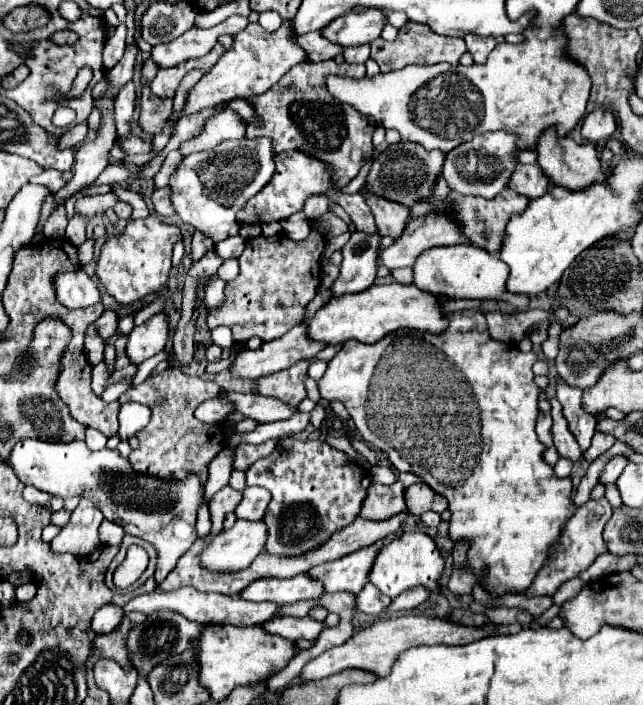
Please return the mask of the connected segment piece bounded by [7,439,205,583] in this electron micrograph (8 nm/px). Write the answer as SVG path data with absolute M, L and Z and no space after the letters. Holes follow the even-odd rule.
M23 439L13 447L7 463L25 485L33 485L63 499L89 499L101 509L105 519L121 525L125 533L147 539L147 543L157 549L155 579L161 583L197 537L195 521L199 507L205 503L205 489L197 475L187 475L185 479L153 479L151 475L137 475L127 461L129 459L121 457L115 449L89 451L85 441L49 443ZM141 489L145 489L147 495L137 501L135 491Z

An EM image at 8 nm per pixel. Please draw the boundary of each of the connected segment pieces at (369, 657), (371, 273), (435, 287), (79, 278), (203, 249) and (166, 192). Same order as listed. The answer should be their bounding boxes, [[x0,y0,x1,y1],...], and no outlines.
[[301,615,493,681],[331,231,379,295],[413,243,509,299],[53,269,99,309],[191,231,213,261],[151,187,175,217]]

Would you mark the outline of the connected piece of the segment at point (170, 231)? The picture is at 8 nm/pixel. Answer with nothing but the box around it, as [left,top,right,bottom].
[95,217,181,305]

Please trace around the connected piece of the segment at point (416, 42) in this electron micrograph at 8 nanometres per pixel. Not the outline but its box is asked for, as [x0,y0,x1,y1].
[373,23,465,73]

